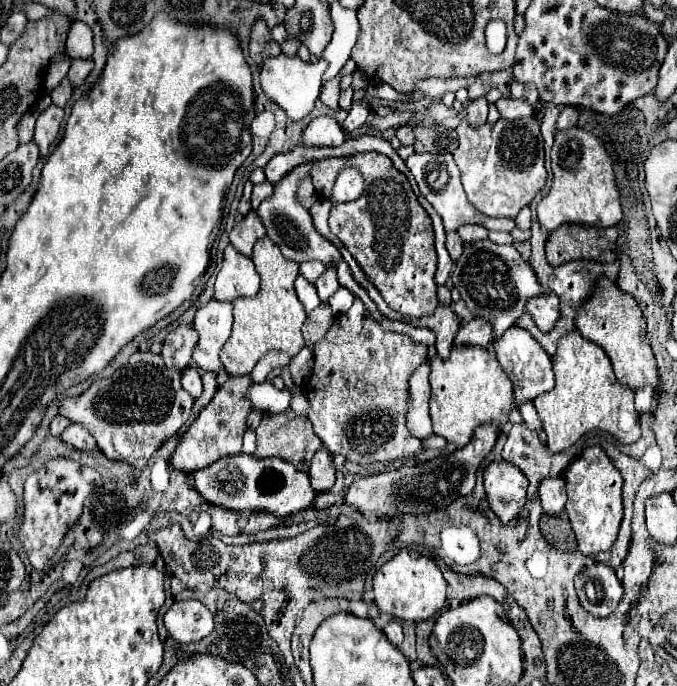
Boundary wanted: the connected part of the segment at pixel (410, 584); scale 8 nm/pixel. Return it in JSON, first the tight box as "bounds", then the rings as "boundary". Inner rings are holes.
{"bounds":[374,550,448,624],"boundary":[[[400,550],[374,576],[374,602],[382,614],[416,624],[442,610],[446,600],[446,586],[448,584],[434,558],[416,550]]]}

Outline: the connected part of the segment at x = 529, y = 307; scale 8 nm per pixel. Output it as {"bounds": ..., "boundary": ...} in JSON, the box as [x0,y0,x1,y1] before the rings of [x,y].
{"bounds":[526,292,558,332],"boundary":[[[550,292],[540,294],[540,298],[530,298],[530,302],[526,302],[526,312],[532,316],[532,320],[542,332],[550,332],[558,320],[558,306],[558,296]]]}

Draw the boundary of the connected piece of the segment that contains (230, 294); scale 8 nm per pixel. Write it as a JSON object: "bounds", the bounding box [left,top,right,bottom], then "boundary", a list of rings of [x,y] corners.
{"bounds":[216,244,260,302],"boundary":[[[230,244],[224,250],[222,268],[216,276],[216,300],[234,302],[236,298],[252,298],[260,290],[260,276],[254,270],[252,258],[238,254]]]}

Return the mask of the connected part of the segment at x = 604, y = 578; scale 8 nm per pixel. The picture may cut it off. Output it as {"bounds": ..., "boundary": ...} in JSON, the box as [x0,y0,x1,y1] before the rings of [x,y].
{"bounds":[574,562,622,618],"boundary":[[[602,562],[582,568],[574,578],[574,588],[580,604],[600,618],[612,614],[622,598],[622,584],[616,578],[616,570],[610,570],[610,566]]]}

